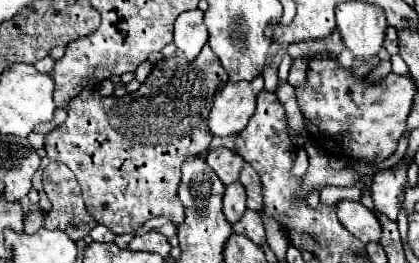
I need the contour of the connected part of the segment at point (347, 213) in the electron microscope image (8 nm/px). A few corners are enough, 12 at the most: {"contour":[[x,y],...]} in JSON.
{"contour":[[340,200],[336,216],[364,244],[378,242],[380,224],[360,202]]}

